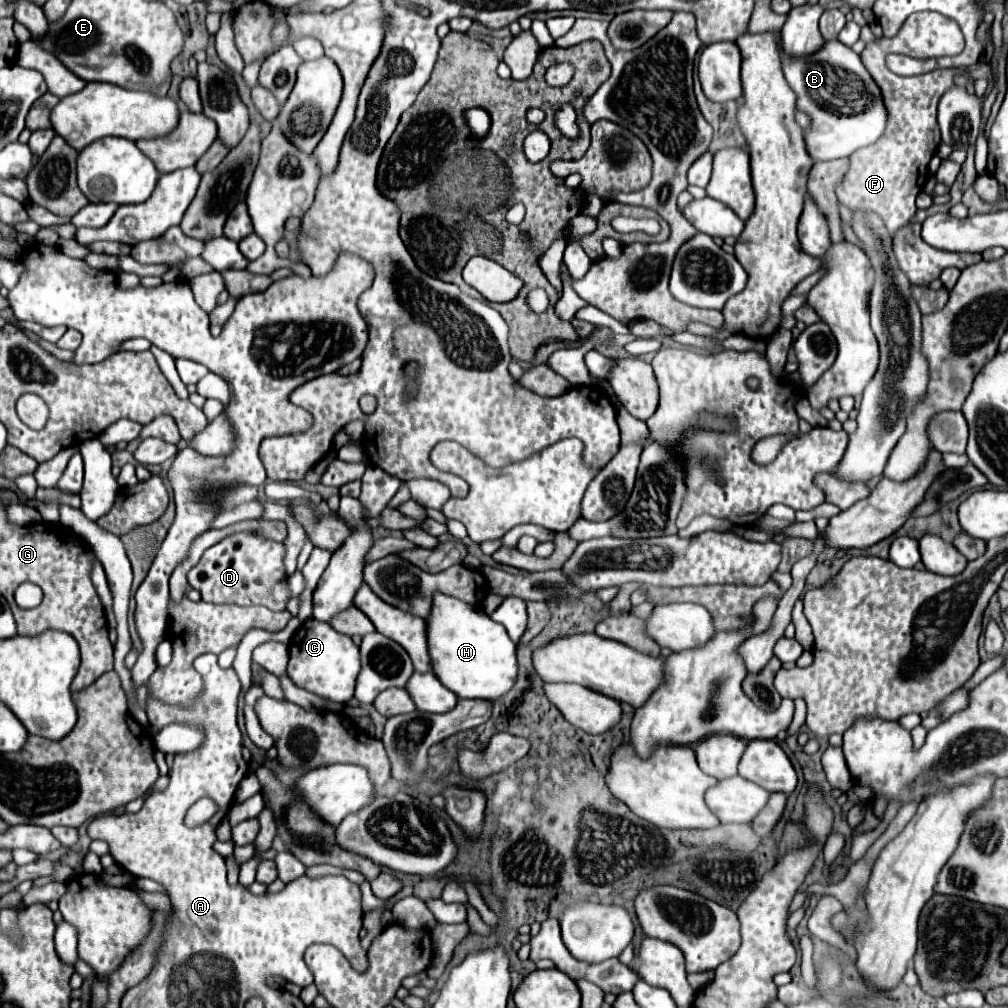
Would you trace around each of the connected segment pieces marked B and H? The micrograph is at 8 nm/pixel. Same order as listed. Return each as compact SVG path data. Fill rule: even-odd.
M827 41L827 45L807 57L787 57L781 49L781 63L787 83L797 93L797 109L811 117L805 145L813 161L849 157L855 149L867 147L883 135L887 111L879 99L879 87L875 87L875 81L863 69L859 55L847 45Z
M435 591L431 613L425 623L431 669L457 697L493 701L513 687L517 677L517 645L507 637L503 625L491 621L487 613L461 599Z

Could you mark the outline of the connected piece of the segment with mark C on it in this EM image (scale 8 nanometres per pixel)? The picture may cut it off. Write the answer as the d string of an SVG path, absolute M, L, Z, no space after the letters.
M307 619L289 641L289 667L287 667L289 679L297 687L307 689L323 699L335 703L347 703L353 697L359 669L361 669L359 647L351 641L349 635L337 633L327 623L321 623L317 619Z

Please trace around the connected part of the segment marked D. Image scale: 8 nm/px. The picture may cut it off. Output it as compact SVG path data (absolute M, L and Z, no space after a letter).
M233 533L209 547L201 561L187 573L189 585L197 589L207 603L227 605L263 605L273 611L283 611L291 599L287 589L287 571L283 565L283 543L271 541L257 533Z

